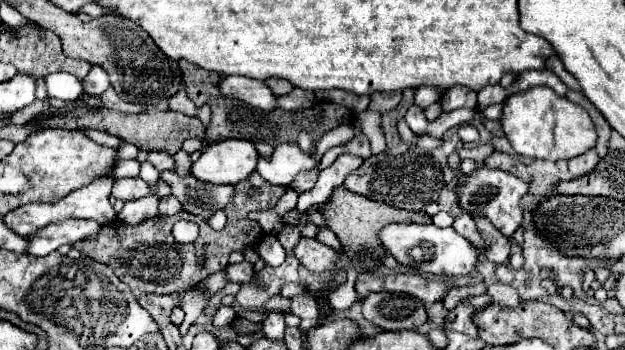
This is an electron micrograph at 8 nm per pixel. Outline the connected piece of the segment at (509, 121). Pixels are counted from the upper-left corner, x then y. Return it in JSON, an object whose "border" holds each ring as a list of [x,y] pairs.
{"border":[[[529,88],[517,94],[511,94],[505,100],[503,114],[503,132],[511,142],[513,150],[527,158],[541,158],[541,160],[571,160],[585,150],[595,146],[597,134],[591,122],[591,116],[577,104],[569,102],[567,98],[551,92],[551,88]]]}

